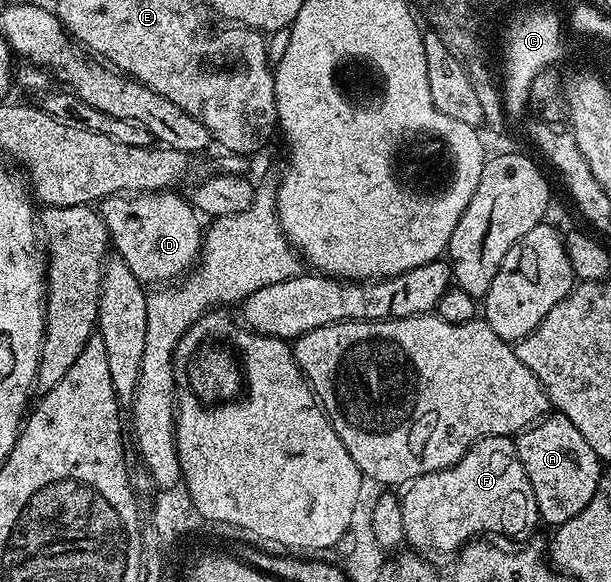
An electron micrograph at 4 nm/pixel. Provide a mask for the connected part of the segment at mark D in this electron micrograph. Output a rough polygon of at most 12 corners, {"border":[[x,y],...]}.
{"border":[[175,191],[97,202],[114,252],[144,286],[198,262],[201,217]]}

